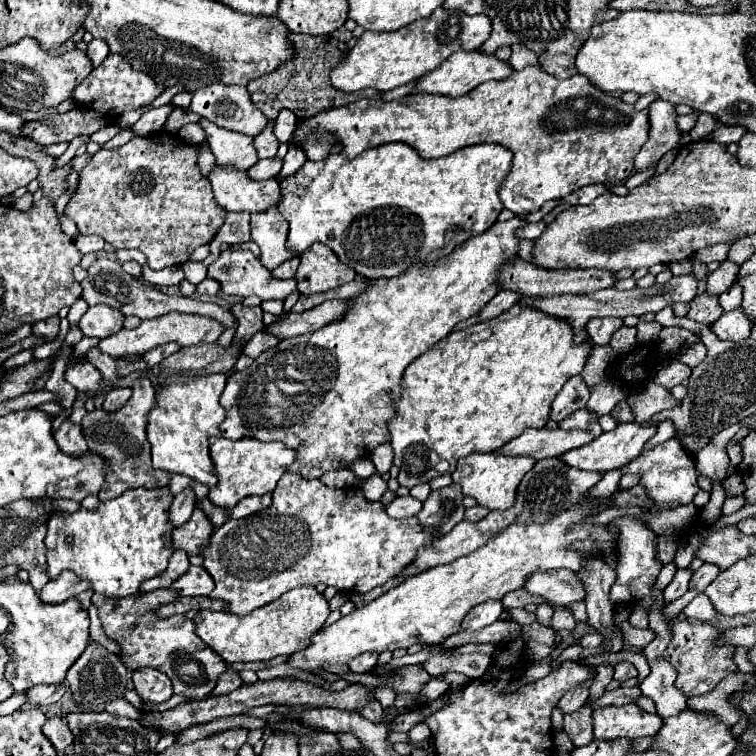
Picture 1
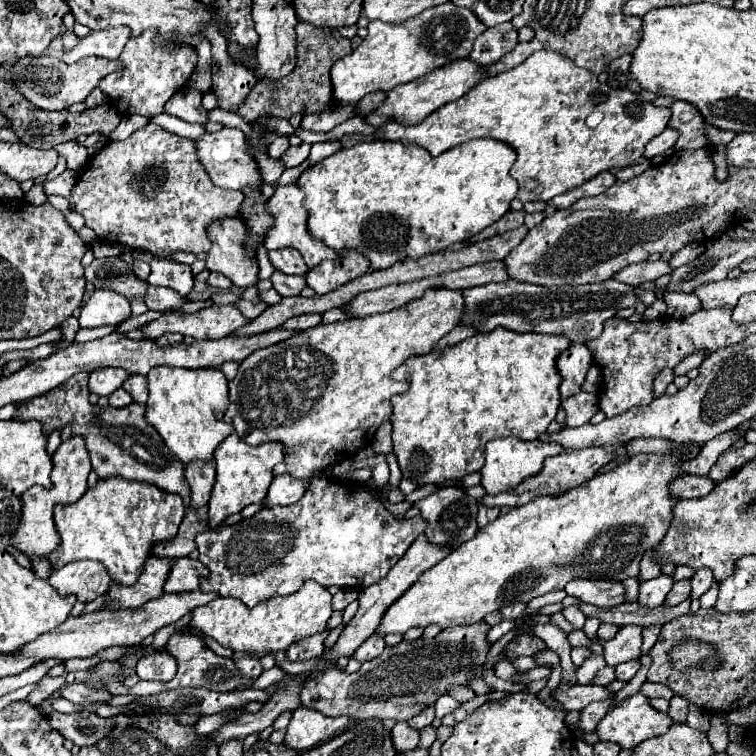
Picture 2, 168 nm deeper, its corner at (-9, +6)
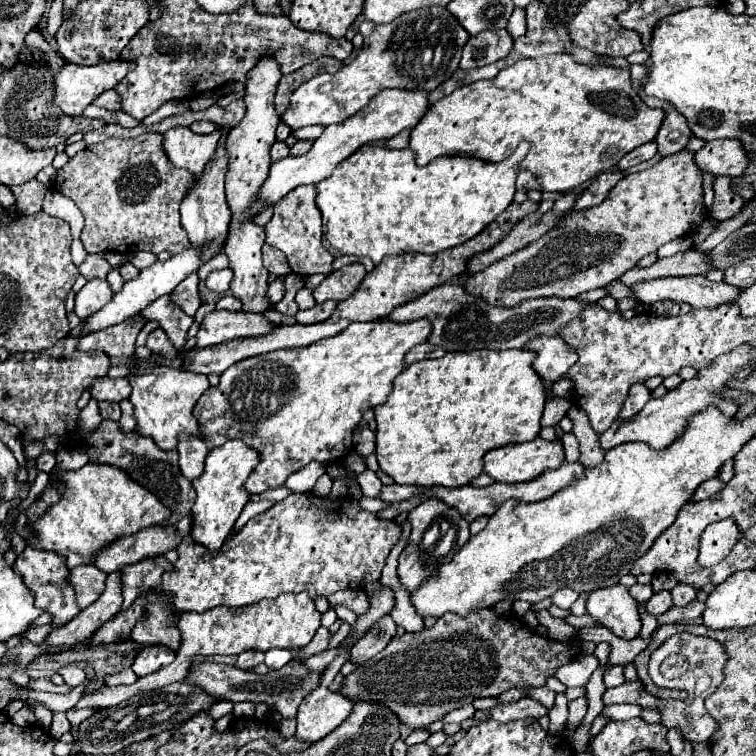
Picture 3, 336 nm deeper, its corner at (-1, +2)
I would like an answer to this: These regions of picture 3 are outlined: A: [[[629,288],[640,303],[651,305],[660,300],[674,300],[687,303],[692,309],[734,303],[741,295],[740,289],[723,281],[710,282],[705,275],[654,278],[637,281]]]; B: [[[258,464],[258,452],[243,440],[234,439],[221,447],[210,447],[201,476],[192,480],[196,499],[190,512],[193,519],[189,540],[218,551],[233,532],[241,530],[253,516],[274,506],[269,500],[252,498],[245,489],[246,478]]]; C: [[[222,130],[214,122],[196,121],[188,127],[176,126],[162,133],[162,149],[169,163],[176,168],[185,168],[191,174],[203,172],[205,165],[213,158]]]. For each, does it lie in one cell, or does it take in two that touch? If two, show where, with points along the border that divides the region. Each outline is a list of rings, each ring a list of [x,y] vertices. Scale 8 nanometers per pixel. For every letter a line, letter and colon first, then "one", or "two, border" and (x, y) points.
A: one
B: two, border (251, 497), (242, 507), (234, 521), (232, 527), (234, 531)
C: two, border (188, 127), (199, 134), (209, 133), (217, 129)

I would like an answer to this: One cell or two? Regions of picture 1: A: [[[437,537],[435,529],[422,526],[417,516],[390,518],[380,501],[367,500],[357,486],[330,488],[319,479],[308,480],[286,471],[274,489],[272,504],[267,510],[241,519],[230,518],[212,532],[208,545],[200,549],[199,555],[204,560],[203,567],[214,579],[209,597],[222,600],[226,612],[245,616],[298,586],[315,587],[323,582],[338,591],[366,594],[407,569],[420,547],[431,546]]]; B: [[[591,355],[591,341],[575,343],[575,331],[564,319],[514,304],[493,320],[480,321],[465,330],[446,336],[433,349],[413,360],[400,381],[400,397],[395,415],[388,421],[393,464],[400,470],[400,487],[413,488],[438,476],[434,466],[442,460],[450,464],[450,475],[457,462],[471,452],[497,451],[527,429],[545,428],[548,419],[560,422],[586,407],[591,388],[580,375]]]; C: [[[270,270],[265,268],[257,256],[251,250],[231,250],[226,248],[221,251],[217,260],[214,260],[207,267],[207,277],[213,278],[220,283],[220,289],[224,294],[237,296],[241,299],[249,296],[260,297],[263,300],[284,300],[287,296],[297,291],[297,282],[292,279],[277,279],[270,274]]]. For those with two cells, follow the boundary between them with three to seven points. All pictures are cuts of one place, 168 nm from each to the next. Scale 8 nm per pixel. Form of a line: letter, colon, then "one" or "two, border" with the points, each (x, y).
A: one
B: two, border (578, 375), (572, 374), (563, 383), (551, 401), (549, 417)
C: one

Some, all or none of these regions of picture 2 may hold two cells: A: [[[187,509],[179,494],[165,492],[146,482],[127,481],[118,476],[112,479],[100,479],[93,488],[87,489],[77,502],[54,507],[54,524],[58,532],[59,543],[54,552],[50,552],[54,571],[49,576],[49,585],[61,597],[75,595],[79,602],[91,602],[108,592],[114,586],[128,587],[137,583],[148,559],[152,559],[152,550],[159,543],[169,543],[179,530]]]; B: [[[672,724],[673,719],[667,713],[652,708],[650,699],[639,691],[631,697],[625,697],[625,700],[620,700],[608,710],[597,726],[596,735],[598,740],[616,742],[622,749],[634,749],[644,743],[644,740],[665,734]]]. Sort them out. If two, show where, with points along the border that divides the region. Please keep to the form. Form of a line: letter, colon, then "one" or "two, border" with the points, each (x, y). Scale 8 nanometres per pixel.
A: two, border (54, 569), (69, 561), (92, 559), (105, 569), (112, 584)
B: one

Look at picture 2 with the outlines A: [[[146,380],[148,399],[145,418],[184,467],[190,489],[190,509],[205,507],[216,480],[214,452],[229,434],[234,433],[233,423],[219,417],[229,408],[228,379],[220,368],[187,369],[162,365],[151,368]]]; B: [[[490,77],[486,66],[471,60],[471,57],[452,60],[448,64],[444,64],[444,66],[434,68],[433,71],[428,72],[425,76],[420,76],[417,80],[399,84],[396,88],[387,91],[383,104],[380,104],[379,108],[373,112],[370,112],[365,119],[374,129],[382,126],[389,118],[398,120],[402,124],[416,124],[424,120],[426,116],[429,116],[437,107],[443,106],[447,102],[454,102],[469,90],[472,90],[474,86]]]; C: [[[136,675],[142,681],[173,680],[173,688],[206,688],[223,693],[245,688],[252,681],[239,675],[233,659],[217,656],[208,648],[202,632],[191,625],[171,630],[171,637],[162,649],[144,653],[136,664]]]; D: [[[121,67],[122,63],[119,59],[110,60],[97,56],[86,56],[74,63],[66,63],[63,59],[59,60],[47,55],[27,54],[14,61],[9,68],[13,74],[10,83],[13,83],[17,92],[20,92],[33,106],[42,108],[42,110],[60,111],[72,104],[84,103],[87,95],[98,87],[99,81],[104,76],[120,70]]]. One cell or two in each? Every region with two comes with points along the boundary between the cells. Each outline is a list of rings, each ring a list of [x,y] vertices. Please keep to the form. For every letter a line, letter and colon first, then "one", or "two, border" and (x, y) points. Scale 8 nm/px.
A: two, border (212, 462), (196, 461), (184, 467)
B: one
C: two, border (161, 649), (166, 651), (177, 664), (176, 674), (173, 679)
D: one

